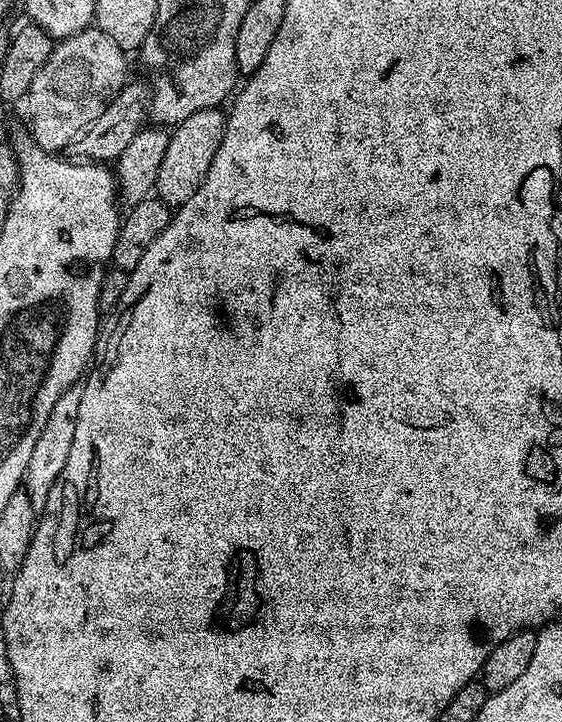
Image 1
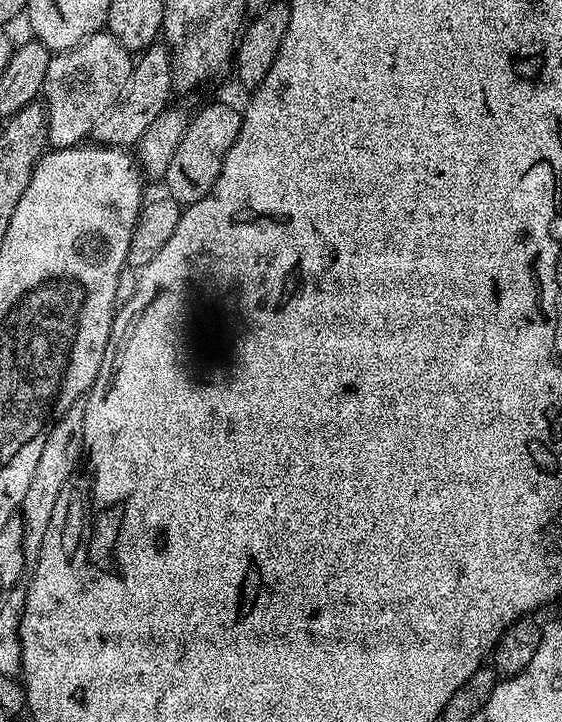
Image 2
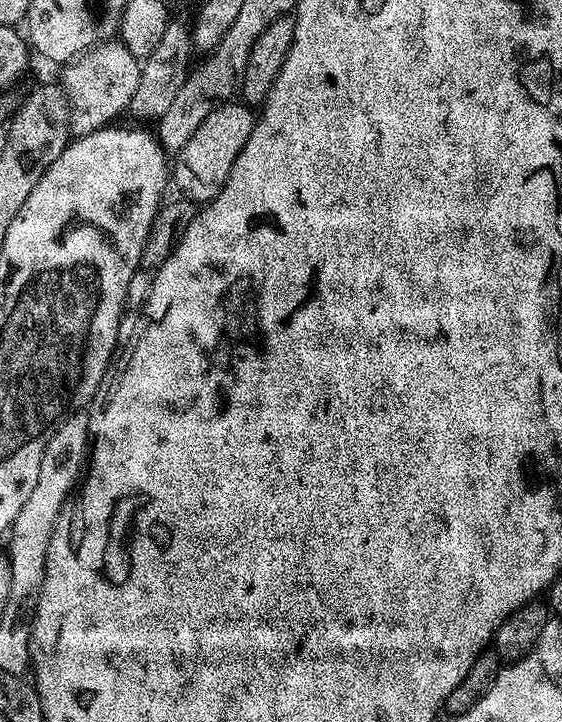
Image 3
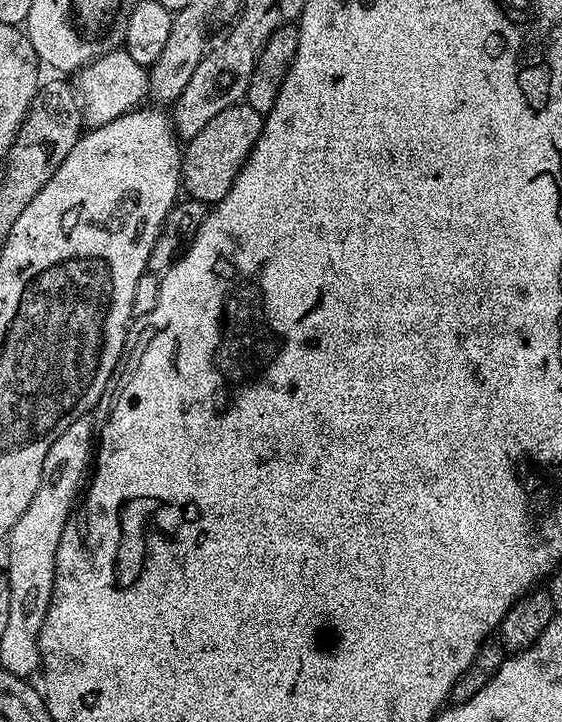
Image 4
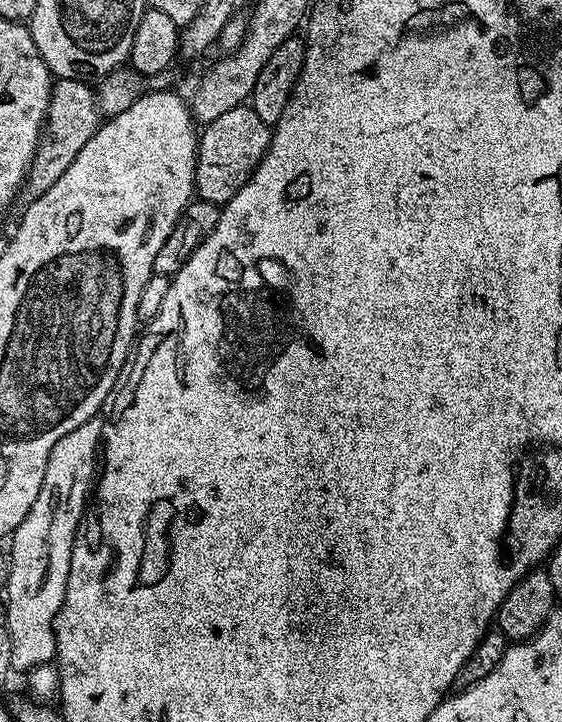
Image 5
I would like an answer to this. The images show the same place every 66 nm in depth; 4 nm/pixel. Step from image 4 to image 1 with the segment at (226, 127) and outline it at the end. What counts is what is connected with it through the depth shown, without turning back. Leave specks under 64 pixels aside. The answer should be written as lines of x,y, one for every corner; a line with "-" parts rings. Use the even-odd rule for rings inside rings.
220,108
210,110
198,110
198,114
190,114
180,124
171,129
166,155
162,158
162,167
158,170
158,182
155,195
166,205
179,206
186,202
202,186
206,178
206,172
210,170
210,164
214,162
214,156
218,154
218,146
222,146
222,136
226,130
226,116

